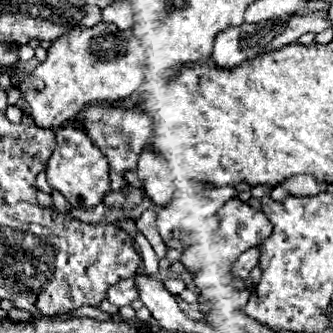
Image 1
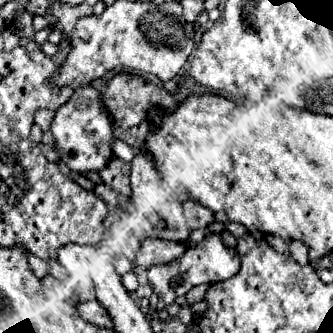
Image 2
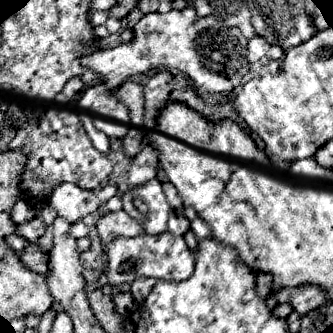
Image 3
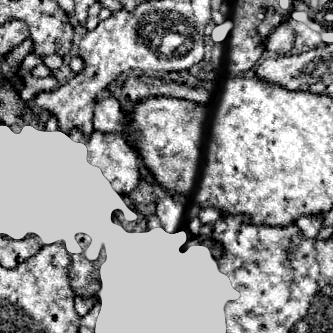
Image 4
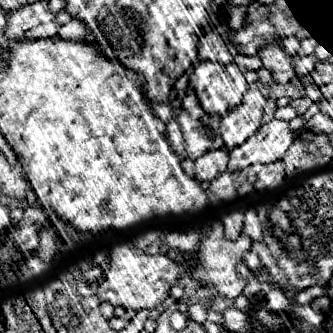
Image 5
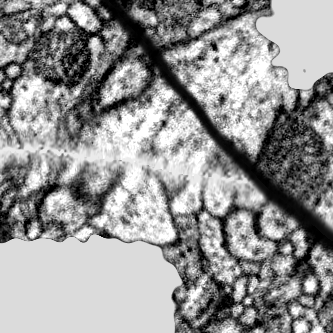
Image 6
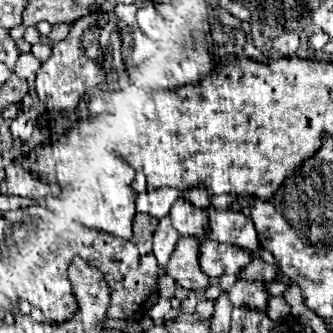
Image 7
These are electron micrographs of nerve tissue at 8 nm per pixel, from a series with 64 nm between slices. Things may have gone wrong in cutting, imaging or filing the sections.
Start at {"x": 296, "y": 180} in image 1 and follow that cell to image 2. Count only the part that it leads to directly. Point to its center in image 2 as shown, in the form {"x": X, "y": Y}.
{"x": 301, "y": 255}

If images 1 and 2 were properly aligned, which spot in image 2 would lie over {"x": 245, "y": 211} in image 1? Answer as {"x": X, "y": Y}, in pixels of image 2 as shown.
{"x": 221, "y": 245}

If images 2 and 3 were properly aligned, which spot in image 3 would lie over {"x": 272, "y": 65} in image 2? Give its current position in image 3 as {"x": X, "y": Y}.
{"x": 304, "y": 129}

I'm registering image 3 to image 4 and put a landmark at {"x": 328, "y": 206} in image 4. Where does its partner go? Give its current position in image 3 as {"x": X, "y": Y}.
{"x": 302, "y": 276}

